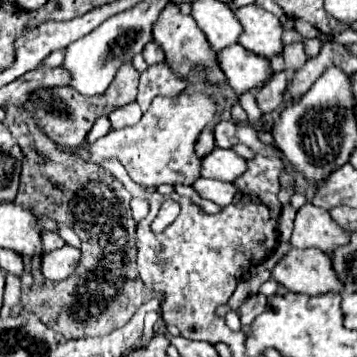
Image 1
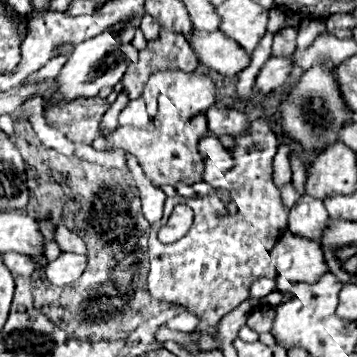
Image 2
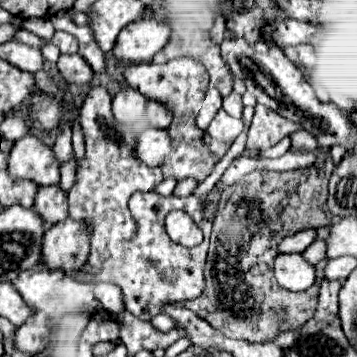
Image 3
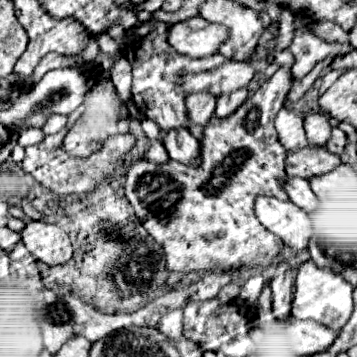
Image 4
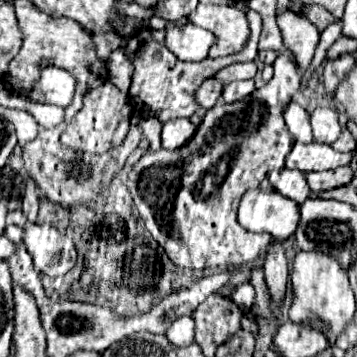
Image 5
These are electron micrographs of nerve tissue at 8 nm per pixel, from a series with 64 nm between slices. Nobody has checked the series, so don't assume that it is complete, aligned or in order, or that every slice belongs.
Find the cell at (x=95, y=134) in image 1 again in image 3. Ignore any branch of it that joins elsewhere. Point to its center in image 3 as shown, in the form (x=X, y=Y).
(x=232, y=104)

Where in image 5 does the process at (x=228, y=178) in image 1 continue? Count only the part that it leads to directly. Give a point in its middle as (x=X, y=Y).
(x=176, y=132)

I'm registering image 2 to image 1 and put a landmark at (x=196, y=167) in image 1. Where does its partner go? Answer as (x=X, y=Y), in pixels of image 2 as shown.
(x=206, y=174)

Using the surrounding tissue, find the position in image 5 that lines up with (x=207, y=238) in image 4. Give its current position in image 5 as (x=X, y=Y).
(x=194, y=248)

